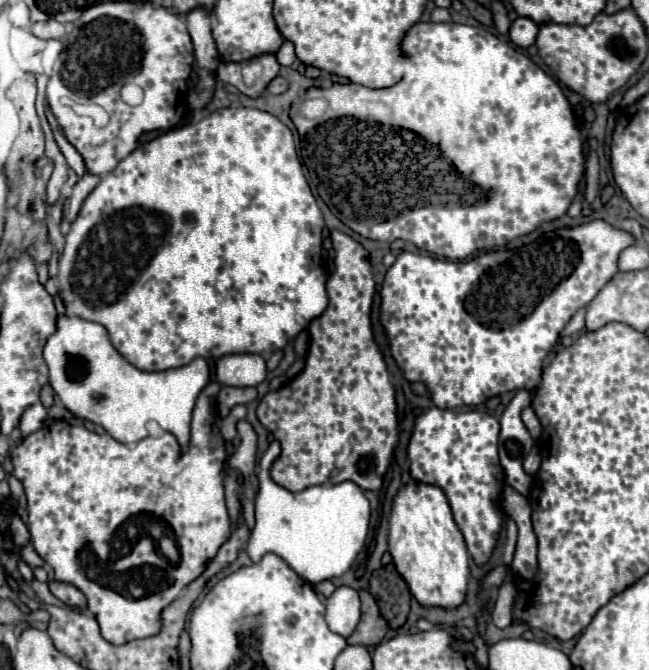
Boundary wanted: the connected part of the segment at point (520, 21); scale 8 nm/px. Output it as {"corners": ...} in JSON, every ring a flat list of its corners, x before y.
{"corners":[[518,17,510,27,510,41,518,47,528,49,536,41,538,25,528,17]]}

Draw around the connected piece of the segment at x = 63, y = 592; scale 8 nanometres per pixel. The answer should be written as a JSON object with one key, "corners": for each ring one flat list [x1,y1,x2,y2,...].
{"corners":[[54,581,54,583,50,583,50,591,52,591,60,601,64,601,66,605,78,607,78,609,86,609,86,597,84,597,84,593,78,591,76,587,66,585,66,583,60,583,60,581]]}

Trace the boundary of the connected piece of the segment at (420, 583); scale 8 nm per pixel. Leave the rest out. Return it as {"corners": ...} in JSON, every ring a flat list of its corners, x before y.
{"corners":[[410,481,394,497,388,545,396,569,420,605,460,605,468,587,470,559,464,537,454,523,448,497,438,485]]}

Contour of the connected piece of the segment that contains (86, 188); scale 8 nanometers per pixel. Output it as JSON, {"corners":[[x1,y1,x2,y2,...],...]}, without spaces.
{"corners":[[84,173,84,177,74,185,72,195,70,195,70,199,68,199,68,201,70,201,70,213,68,213,70,221,74,221,74,219,76,219,76,215,78,215,80,207,82,207,84,199,86,199,86,197,88,197,88,193,98,185,98,181,100,181,100,177,98,177,98,175]]}

